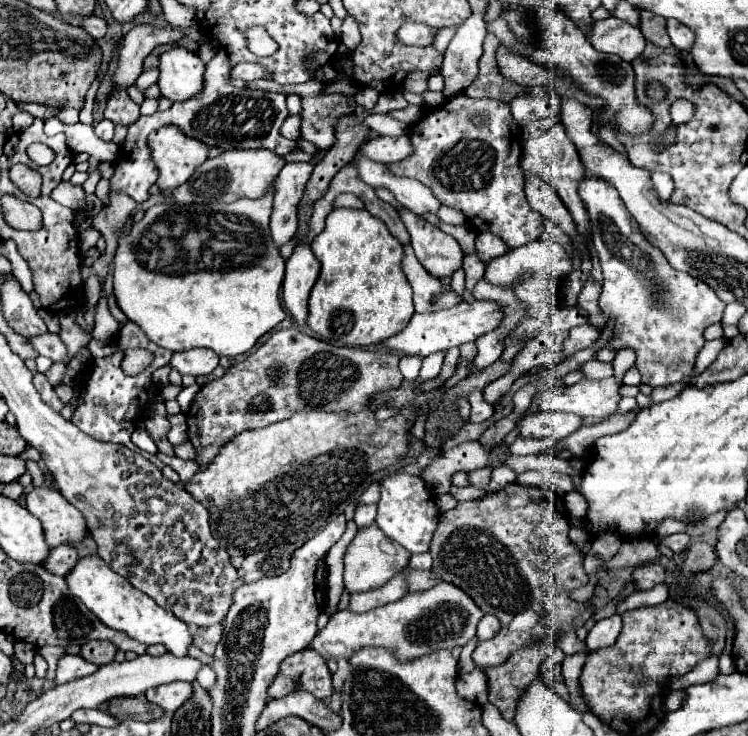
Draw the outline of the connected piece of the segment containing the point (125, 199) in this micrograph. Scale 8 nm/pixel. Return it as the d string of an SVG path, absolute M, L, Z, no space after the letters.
M110 191L110 205L104 207L98 215L92 217L92 225L102 233L102 237L106 239L106 253L92 265L92 267L82 267L82 277L86 279L88 275L92 275L96 271L96 275L100 275L100 279L104 281L108 275L108 263L114 257L116 251L116 243L118 243L118 235L116 231L122 227L122 223L128 219L128 215L132 215L132 211L138 207L138 203L128 197L126 193L120 191Z

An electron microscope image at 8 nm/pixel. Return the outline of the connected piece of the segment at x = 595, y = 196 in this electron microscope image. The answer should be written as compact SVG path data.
M586 177L580 183L580 197L590 215L592 245L604 271L600 307L612 323L610 343L616 349L632 347L636 351L642 383L650 387L666 387L686 379L704 345L704 329L722 321L726 303L700 279L668 265L662 251L642 237L614 187Z

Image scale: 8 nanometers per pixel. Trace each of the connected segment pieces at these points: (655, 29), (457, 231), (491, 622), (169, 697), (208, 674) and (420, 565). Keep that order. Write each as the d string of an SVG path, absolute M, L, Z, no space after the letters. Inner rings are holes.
M640 11L640 27L648 41L658 47L672 47L670 37L666 33L666 19L660 15L652 15L652 11Z
M440 223L438 225L444 233L452 235L466 253L474 253L476 247L474 247L474 239L476 239L476 231L470 227L470 225L448 225L448 223Z
M484 615L484 619L478 623L478 639L492 639L494 635L498 635L500 631L500 621L496 619L496 615Z
M184 681L158 685L158 687L146 691L148 701L160 705L170 715L174 711L178 711L178 707L182 707L182 703L186 703L186 699L190 699L190 695L192 695L192 685L184 683Z
M202 667L202 669L198 671L198 675L196 675L196 681L198 681L204 689L208 689L208 687L216 681L216 675L214 675L212 667Z
M422 553L422 555L412 555L407 566L410 569L422 569L422 571L426 571L426 569L432 569L432 557L428 555L428 553Z

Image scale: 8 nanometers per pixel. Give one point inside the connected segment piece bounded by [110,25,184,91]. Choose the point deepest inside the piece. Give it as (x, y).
(141, 40)

